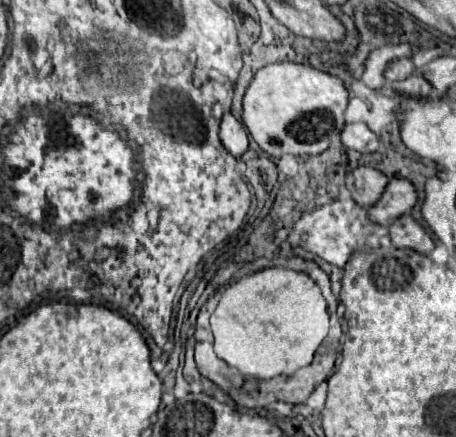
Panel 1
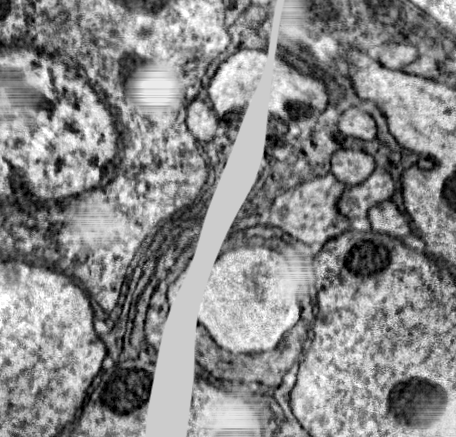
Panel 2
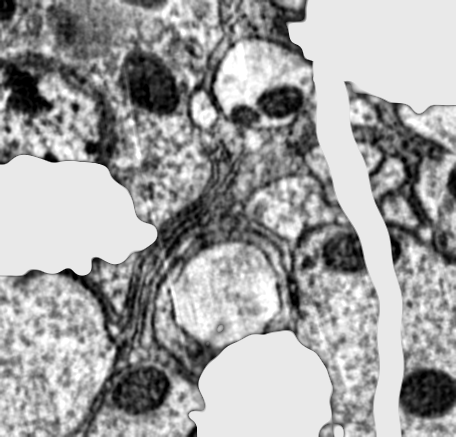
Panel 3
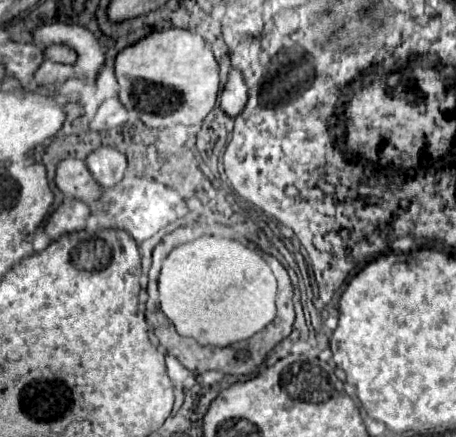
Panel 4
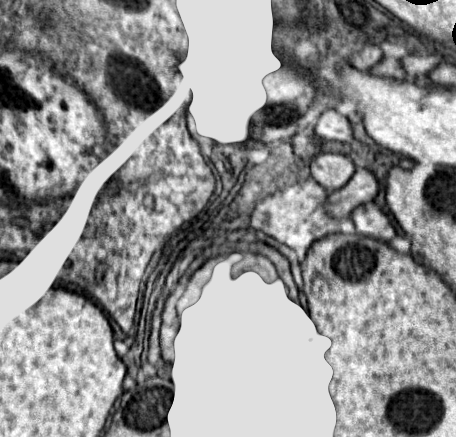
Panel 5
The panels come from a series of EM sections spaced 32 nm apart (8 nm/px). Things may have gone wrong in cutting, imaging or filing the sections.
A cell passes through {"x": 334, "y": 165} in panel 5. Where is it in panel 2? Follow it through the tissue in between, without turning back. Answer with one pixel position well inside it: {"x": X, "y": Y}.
{"x": 353, "y": 167}

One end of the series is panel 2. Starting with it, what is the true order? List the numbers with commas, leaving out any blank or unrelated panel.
2, 5, 3, 1, 4

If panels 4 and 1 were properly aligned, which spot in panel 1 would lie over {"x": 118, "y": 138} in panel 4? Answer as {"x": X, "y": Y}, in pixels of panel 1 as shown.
{"x": 352, "y": 162}

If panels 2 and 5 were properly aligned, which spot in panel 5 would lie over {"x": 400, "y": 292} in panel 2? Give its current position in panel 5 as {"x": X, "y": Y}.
{"x": 390, "y": 296}

